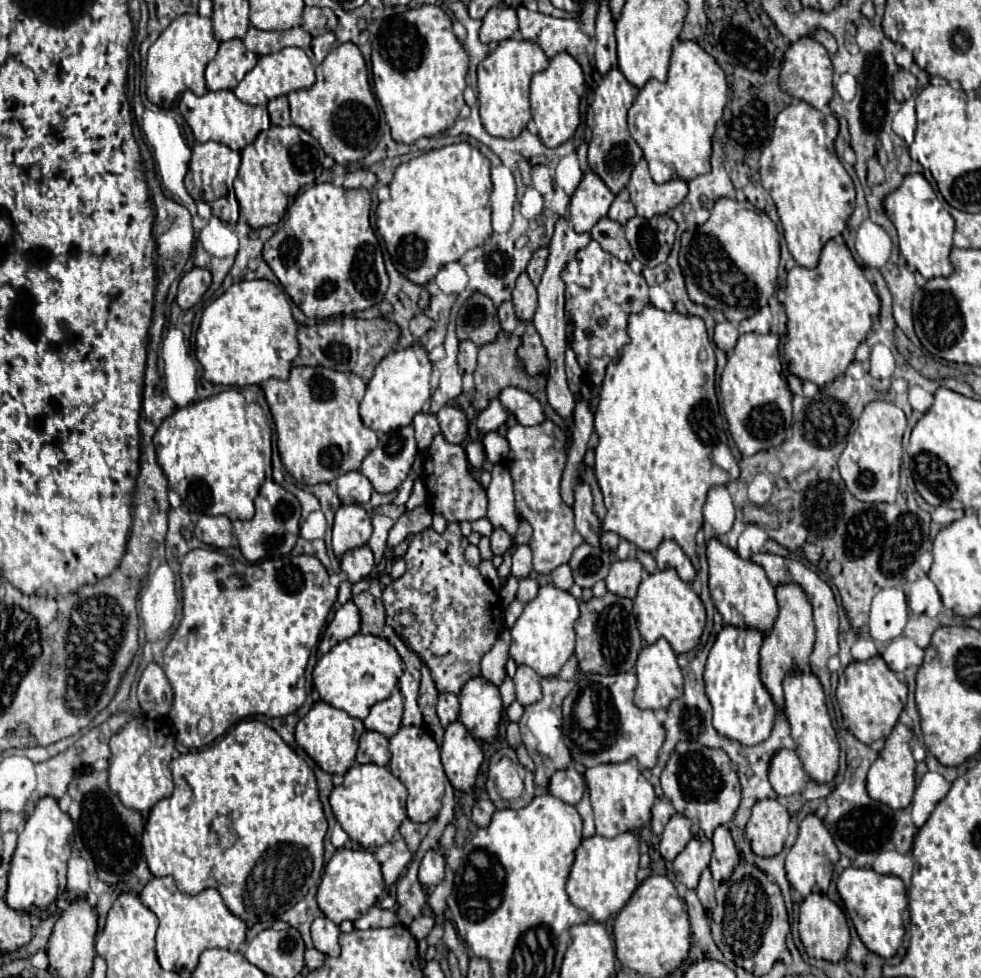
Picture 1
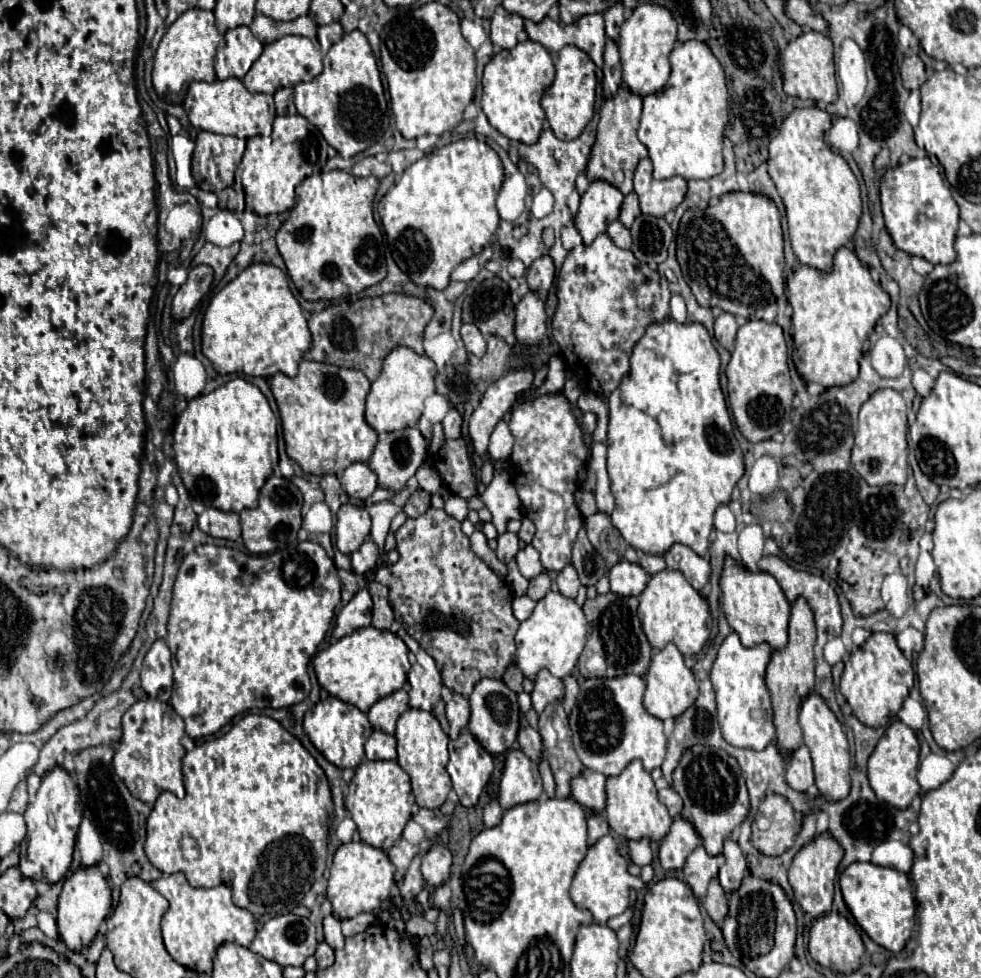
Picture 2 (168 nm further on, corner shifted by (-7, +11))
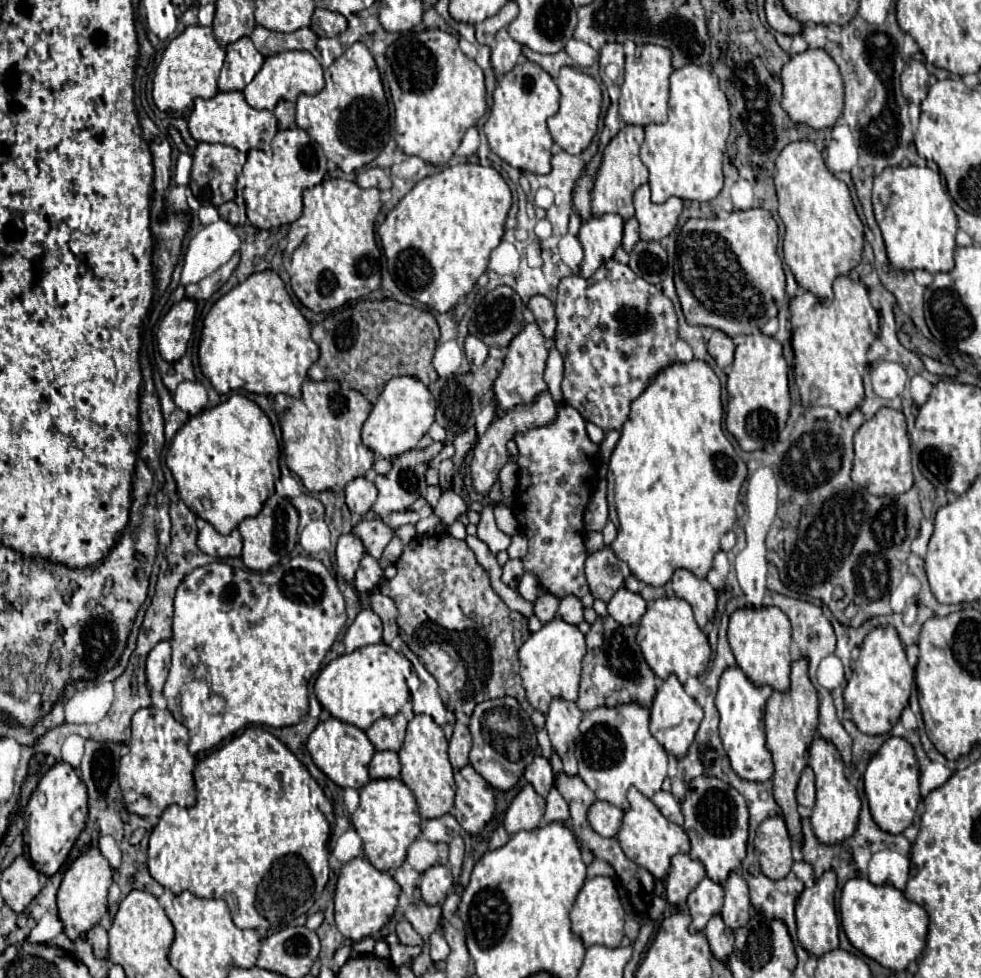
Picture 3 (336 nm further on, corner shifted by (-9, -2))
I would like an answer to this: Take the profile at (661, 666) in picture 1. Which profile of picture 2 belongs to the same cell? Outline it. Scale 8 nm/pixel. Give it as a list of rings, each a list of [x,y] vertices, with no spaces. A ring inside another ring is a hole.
[[[667,644],[663,650],[657,650],[653,654],[647,674],[645,674],[645,682],[647,682],[647,690],[645,690],[643,706],[649,714],[653,714],[655,718],[661,718],[661,720],[677,718],[697,698],[697,682],[693,678],[693,672],[685,666],[683,654],[677,650],[675,644]]]

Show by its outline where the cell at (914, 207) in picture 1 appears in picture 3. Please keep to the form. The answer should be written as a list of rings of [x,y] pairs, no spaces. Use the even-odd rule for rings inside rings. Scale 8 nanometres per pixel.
[[[917,165],[887,167],[875,177],[871,199],[887,247],[887,257],[895,269],[925,269],[929,273],[953,269],[957,215],[937,171]]]

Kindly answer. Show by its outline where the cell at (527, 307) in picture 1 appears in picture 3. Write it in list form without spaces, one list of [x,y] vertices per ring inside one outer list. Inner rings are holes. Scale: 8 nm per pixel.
[[[531,323],[519,335],[515,335],[511,345],[507,347],[503,367],[493,383],[493,403],[497,405],[497,417],[499,413],[503,413],[503,409],[511,409],[511,405],[521,405],[523,401],[535,401],[539,393],[547,391],[547,383],[543,379],[545,363],[547,363],[547,341],[539,331],[539,327]]]

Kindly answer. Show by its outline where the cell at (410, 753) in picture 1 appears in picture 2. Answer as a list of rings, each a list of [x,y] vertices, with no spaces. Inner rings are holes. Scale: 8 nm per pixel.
[[[409,708],[405,714],[401,714],[401,718],[397,720],[397,762],[399,766],[411,776],[411,784],[413,784],[413,794],[415,794],[415,802],[421,808],[439,808],[445,800],[447,794],[451,790],[451,778],[447,774],[447,734],[441,730],[437,718],[431,712],[423,712],[423,710],[413,710]]]

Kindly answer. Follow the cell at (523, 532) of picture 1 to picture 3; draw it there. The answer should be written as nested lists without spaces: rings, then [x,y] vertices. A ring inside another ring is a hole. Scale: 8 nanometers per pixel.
[[[515,535],[511,539],[511,545],[509,545],[507,553],[509,553],[511,559],[521,559],[527,553],[527,539],[523,535]]]

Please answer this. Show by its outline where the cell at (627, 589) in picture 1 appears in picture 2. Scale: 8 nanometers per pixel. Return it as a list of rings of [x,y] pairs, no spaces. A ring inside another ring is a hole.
[[[619,560],[611,570],[609,570],[609,580],[611,580],[611,590],[619,596],[639,596],[647,582],[649,574],[641,564],[633,564],[627,560]]]

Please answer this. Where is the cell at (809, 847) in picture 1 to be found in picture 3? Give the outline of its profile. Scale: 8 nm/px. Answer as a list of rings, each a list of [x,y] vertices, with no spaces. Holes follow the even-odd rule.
[[[827,871],[821,879],[815,881],[811,889],[805,889],[795,905],[795,917],[797,917],[797,939],[799,945],[815,957],[821,957],[823,953],[829,953],[831,949],[839,947],[839,921],[835,913],[835,887],[837,879],[833,871]]]

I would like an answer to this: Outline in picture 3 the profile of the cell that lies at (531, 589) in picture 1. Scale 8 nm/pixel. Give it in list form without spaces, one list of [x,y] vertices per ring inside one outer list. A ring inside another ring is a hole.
[[[541,593],[541,597],[537,597],[535,601],[535,615],[545,625],[557,617],[557,607],[559,607],[559,597],[551,593]]]

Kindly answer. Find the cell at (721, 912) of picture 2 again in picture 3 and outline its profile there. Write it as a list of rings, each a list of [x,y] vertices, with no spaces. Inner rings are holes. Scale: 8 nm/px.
[[[719,915],[711,917],[711,921],[707,923],[705,927],[705,937],[711,945],[711,953],[717,961],[727,961],[727,957],[731,955],[731,949],[733,949],[733,943],[735,943],[735,937],[733,937],[733,931],[723,923],[723,919]]]

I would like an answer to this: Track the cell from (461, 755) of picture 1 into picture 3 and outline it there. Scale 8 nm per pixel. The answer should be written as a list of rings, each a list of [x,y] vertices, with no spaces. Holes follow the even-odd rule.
[[[471,767],[455,773],[455,819],[469,835],[479,835],[495,813],[493,787]]]

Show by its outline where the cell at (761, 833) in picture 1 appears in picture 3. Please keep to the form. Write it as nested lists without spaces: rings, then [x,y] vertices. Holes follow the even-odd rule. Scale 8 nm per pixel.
[[[769,817],[759,825],[755,835],[755,849],[759,851],[761,871],[769,879],[783,879],[791,871],[791,837],[783,817]]]

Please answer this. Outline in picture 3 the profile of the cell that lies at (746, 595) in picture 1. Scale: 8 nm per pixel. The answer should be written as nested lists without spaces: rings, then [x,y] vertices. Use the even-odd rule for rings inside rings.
[[[777,607],[763,609],[737,609],[729,621],[729,645],[735,655],[737,665],[747,675],[747,679],[757,685],[769,685],[773,691],[787,693],[789,673],[791,673],[791,625],[787,615]]]

